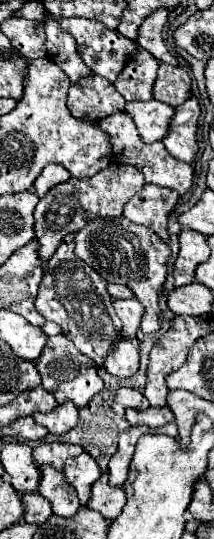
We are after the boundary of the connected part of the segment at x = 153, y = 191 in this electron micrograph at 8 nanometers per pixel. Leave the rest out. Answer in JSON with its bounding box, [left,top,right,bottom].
[124,184,178,240]

